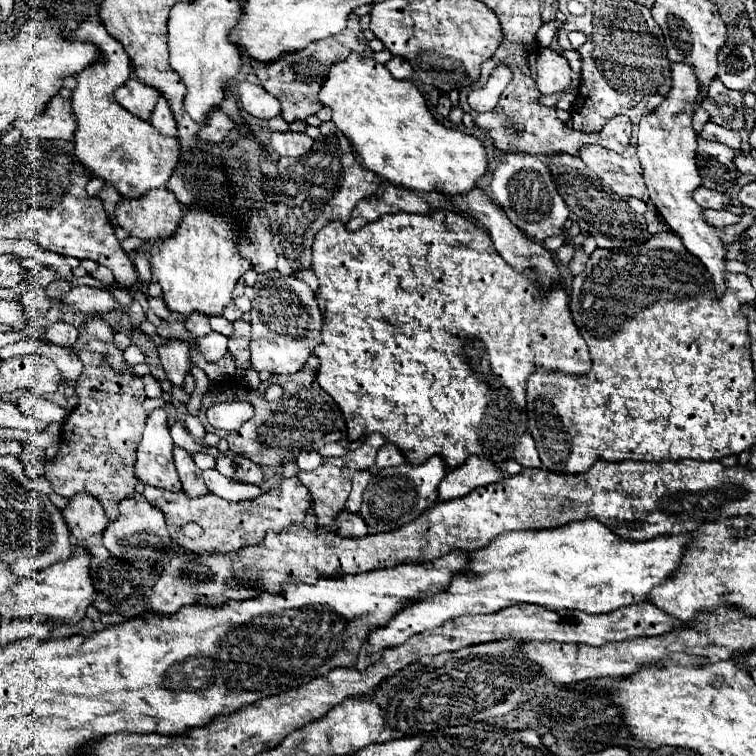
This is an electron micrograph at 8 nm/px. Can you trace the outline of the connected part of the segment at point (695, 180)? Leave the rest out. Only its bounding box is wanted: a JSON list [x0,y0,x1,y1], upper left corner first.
[638,64,728,298]

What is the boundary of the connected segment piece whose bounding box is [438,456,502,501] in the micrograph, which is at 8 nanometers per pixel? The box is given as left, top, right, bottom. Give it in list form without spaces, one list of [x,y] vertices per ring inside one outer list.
[[[468,458],[466,464],[448,470],[440,484],[440,500],[448,501],[452,498],[462,498],[478,486],[494,484],[502,478],[502,472],[484,458]]]

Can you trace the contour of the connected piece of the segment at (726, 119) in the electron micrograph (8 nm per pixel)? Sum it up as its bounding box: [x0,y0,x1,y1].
[700,78,744,130]

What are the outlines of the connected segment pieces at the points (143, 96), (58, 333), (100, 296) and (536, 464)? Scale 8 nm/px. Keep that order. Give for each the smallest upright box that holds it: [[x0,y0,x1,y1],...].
[[114,78,160,120],[46,322,78,348],[62,286,118,316],[514,432,542,468]]

